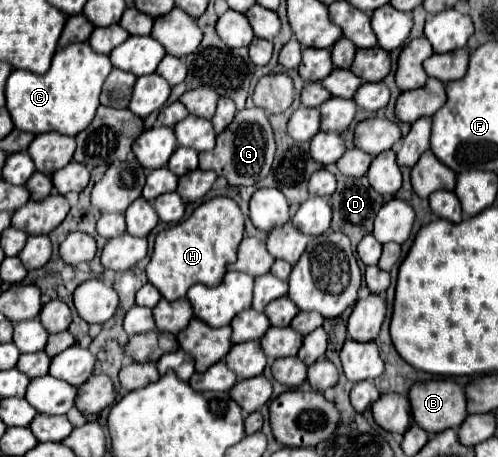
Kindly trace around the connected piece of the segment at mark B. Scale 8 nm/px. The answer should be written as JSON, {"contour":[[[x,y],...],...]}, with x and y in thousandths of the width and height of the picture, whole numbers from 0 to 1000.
{"contour":[[[908,832],[835,836],[819,871],[831,923],[863,950],[920,937],[940,910],[932,853]]]}

